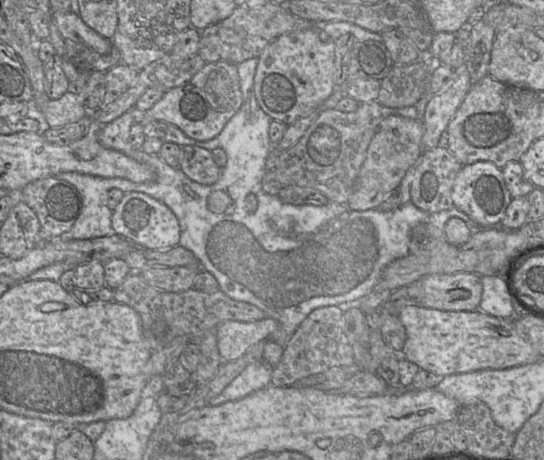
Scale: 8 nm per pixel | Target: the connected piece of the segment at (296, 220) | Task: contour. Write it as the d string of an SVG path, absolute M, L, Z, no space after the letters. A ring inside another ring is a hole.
M251 58L237 64L243 104L227 122L221 133L211 140L189 144L205 148L210 152L216 148L225 151L227 163L222 169L220 178L214 184L196 183L179 168L169 166L157 154L147 154L142 150L133 149L129 142L130 129L134 123L141 123L142 114L144 114L134 107L102 126L98 136L99 142L106 148L122 152L135 161L152 167L156 173L154 181L135 183L123 178L103 178L77 172L63 172L50 177L72 184L82 198L82 211L78 219L69 231L57 239L93 239L116 235L111 224L112 210L108 207L108 192L111 189L120 189L124 193L145 193L168 206L176 215L180 226L179 246L191 251L197 257L202 268L216 278L222 292L236 301L258 307L266 313L268 318L279 323L279 329L268 339L274 340L285 348L289 338L313 310L325 306L338 306L368 295L382 279L384 270L394 260L409 254L411 233L419 223L434 225L438 228L440 237L445 228L444 224L452 217L462 219L472 232L483 228L456 207L431 213L422 211L409 202L390 211L383 211L379 208L356 211L345 204L336 202L328 202L324 206L292 205L282 202L277 195L265 193L262 179L267 172L266 160L274 146L269 138L269 126L273 119L262 110L254 93L253 84L257 65L258 58ZM214 191L224 191L231 199L231 204L223 213L217 214L209 210L208 198Z

